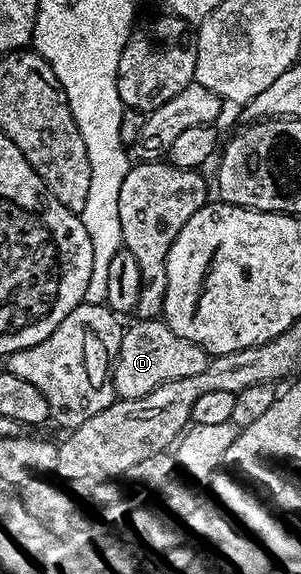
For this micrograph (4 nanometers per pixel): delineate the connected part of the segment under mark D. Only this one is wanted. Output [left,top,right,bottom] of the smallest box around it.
[112,319,209,400]

